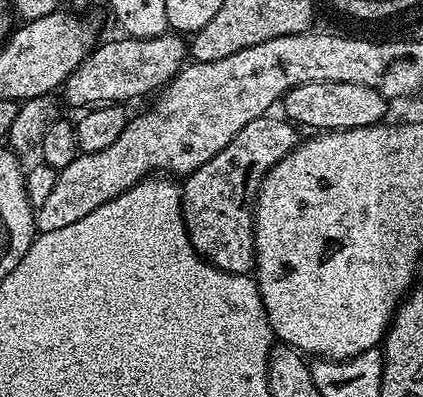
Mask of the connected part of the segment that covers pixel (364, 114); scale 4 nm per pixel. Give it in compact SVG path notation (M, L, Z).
M315 82L314 84L302 84L289 90L282 99L283 105L285 110L283 113L293 123L301 127L313 126L311 128L313 131L323 132L379 126L385 121L384 113L387 112L390 102L378 92L374 92L374 88L366 88L366 84Z

